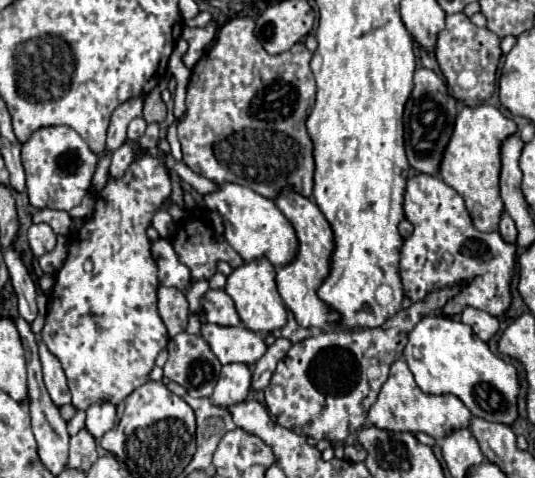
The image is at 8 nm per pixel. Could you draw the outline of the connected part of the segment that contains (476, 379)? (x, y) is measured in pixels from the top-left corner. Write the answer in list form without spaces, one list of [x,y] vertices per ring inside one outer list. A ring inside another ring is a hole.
[[[427,314],[407,332],[403,358],[415,376],[417,386],[427,394],[455,394],[473,416],[489,422],[513,424],[517,418],[517,370],[495,356],[475,332],[451,316]]]

